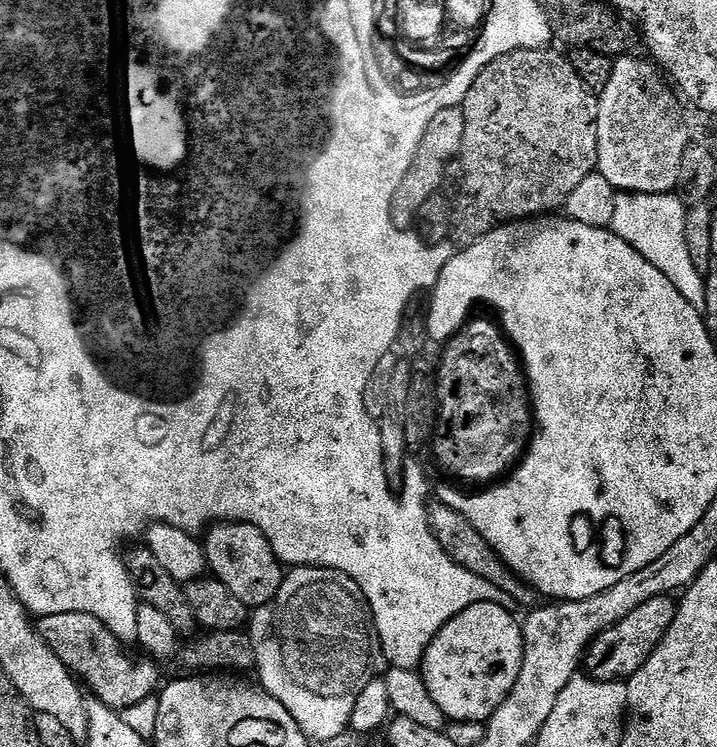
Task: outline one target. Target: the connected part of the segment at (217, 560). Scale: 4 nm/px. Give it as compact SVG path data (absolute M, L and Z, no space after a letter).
M220 522L207 529L202 543L215 579L221 580L230 594L234 594L234 598L242 598L249 609L261 608L276 597L284 581L286 568L276 557L266 534L262 534L258 526Z

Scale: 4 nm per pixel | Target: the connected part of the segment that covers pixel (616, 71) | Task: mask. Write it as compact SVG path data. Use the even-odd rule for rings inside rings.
M619 57L613 63L610 82L602 89L606 123L598 146L598 172L620 194L675 193L680 179L685 179L687 152L694 144L684 117L686 104L655 63L638 57Z

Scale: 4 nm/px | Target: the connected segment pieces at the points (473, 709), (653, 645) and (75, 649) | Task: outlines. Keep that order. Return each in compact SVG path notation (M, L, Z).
M491 600L470 606L466 610L462 610L462 614L454 617L448 625L444 627L434 638L434 642L430 642L430 646L424 655L422 665L422 675L426 686L430 690L430 698L434 698L434 702L438 702L438 706L442 710L445 718L452 722L478 722L484 724L491 720L492 715L506 702L508 695L514 690L514 686L520 677L520 671L524 666L524 633L522 631L521 621L515 620L510 613L507 612L507 607L504 604L494 604Z
M659 596L628 614L622 622L618 622L613 628L608 628L601 636L597 636L586 654L586 668L592 671L591 679L617 682L631 680L635 672L646 666L656 648L663 644L675 622L677 609L677 601L672 596Z
M71 612L42 616L38 620L38 631L73 676L83 681L87 689L92 690L91 695L108 708L129 708L149 699L161 687L157 661L152 658L131 660L124 649L127 648L125 641L120 640L101 620L94 618L94 614Z

